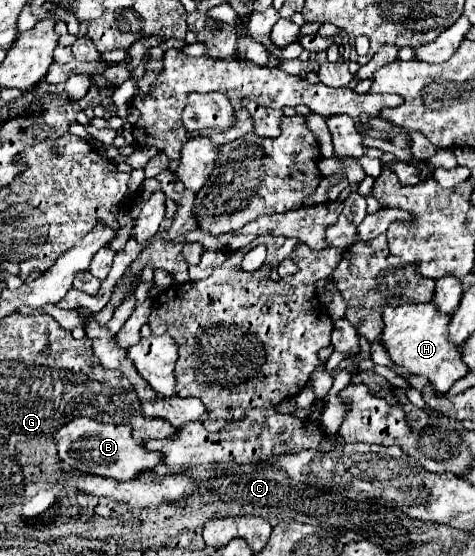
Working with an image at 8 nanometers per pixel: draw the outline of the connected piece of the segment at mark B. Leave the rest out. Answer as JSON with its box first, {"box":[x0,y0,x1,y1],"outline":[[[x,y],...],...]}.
{"box":[55,417,163,481],"outline":[[[77,417],[55,433],[57,449],[61,461],[75,471],[111,477],[119,481],[129,481],[143,471],[153,471],[155,465],[163,461],[161,453],[153,453],[143,447],[139,439],[133,439],[133,429],[129,425],[107,425],[93,421],[89,417]]]}

